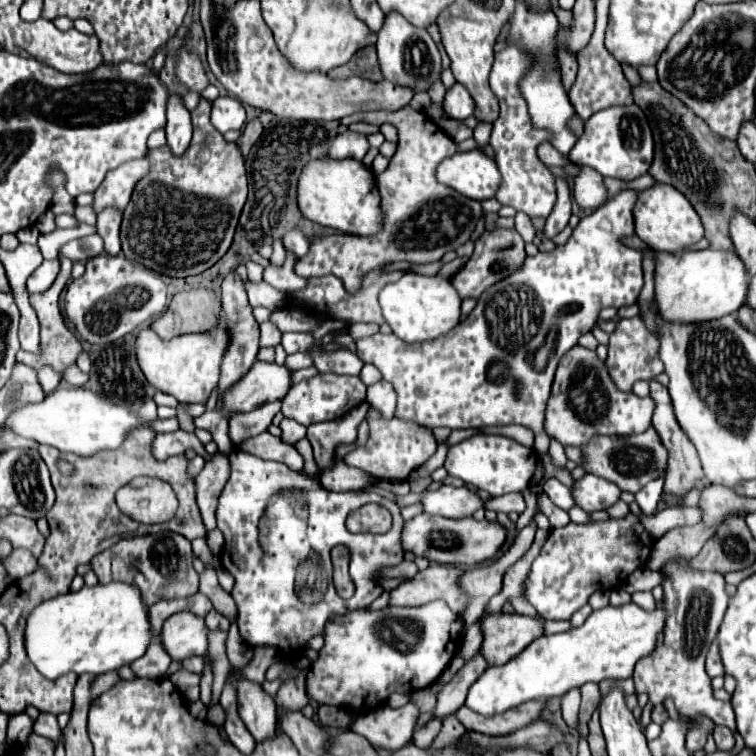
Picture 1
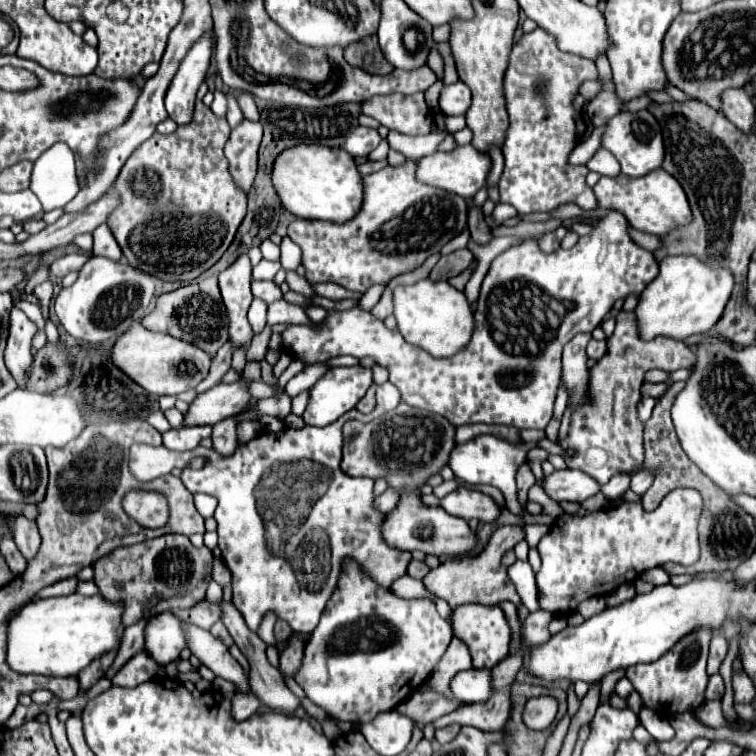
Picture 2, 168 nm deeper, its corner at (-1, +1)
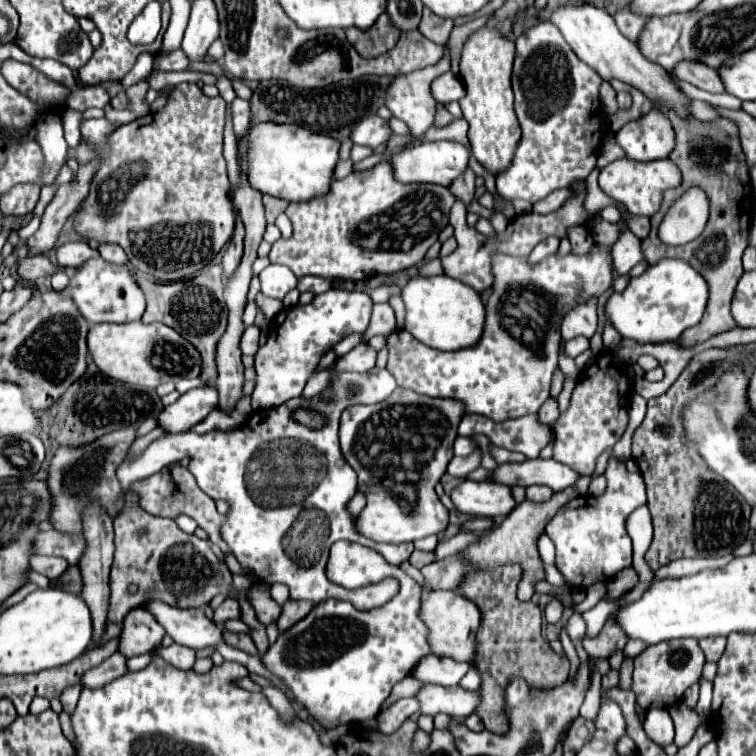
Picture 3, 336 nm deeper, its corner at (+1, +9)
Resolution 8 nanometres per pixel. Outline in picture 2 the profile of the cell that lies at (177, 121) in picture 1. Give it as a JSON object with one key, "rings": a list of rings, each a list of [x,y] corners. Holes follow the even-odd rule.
{"rings":[[[207,32],[191,48],[191,54],[187,54],[187,58],[183,60],[183,66],[179,66],[179,74],[175,74],[175,82],[171,82],[171,90],[167,90],[165,106],[167,106],[169,118],[175,120],[177,126],[185,126],[193,118],[195,94],[209,68],[211,46],[213,46],[213,34]]]}

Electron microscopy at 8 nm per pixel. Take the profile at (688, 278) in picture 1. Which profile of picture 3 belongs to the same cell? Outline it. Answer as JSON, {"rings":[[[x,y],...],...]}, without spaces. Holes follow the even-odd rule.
{"rings":[[[661,260],[641,276],[631,278],[623,292],[613,292],[605,304],[607,322],[623,336],[639,344],[675,342],[681,332],[695,326],[707,306],[707,282],[683,260]]]}

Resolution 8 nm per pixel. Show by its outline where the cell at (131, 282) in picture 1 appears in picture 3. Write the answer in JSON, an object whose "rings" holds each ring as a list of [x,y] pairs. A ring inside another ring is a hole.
{"rings":[[[93,258],[93,262],[79,266],[67,292],[73,298],[73,302],[77,304],[77,308],[81,310],[81,314],[89,320],[89,324],[135,322],[135,320],[141,320],[141,316],[145,312],[145,298],[133,280],[133,272],[129,272],[129,264],[113,266],[113,264],[103,262],[103,258]]]}

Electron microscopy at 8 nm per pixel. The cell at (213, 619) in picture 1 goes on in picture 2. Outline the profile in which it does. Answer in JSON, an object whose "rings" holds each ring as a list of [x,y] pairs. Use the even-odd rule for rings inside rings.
{"rings":[[[215,622],[213,626],[211,626],[211,630],[209,630],[215,638],[219,638],[223,644],[227,644],[227,646],[231,646],[233,644],[233,640],[231,640],[231,636],[229,636],[229,632],[227,632],[227,628],[223,626],[223,622]]]}

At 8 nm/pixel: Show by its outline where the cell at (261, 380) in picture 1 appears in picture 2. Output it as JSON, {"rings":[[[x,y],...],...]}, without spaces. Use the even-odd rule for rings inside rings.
{"rings":[[[239,378],[233,384],[217,384],[211,390],[199,394],[185,416],[185,426],[195,424],[217,424],[225,418],[241,414],[251,404],[249,392],[251,380]]]}

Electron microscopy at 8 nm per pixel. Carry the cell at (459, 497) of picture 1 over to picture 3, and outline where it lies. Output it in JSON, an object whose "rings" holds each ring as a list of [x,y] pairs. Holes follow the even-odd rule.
{"rings":[[[465,480],[451,494],[459,512],[469,516],[507,516],[515,508],[515,498],[509,486],[493,482]]]}

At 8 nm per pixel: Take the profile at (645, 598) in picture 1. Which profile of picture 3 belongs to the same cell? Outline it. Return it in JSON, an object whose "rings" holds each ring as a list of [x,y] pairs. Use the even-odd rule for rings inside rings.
{"rings":[[[647,506],[637,508],[629,516],[627,532],[633,540],[633,568],[635,568],[635,572],[639,574],[639,580],[643,580],[643,582],[651,580],[653,572],[649,570],[649,566],[643,558],[651,544],[654,532],[652,517]]]}

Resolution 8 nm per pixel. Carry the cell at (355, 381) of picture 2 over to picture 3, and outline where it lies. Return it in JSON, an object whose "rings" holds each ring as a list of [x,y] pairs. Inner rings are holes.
{"rings":[[[359,344],[351,352],[347,352],[345,356],[341,356],[337,360],[335,372],[343,372],[343,370],[351,370],[351,372],[371,372],[375,368],[375,358],[377,358],[377,350],[373,346]]]}

